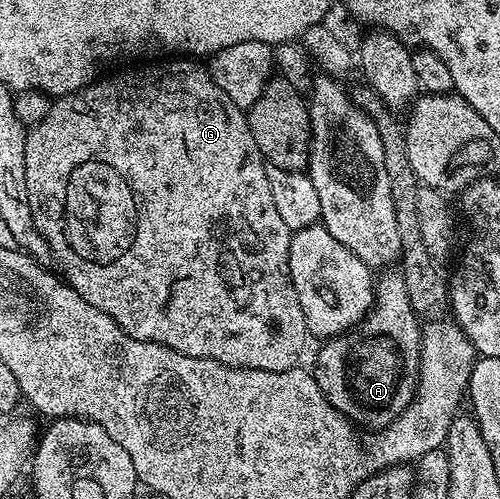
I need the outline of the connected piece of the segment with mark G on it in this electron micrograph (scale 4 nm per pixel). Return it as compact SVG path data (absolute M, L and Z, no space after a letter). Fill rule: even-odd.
M171 57L166 61L151 61L146 65L132 66L135 67L132 71L119 71L116 75L104 74L96 79L94 83L87 87L82 87L80 91L58 96L52 102L49 113L45 113L43 120L34 124L28 130L27 140L25 141L25 185L29 193L29 205L33 213L33 221L39 234L45 237L45 241L51 247L54 262L59 262L60 269L58 268L58 270L61 272L62 278L82 299L89 301L89 305L101 309L101 313L109 313L109 317L113 317L115 324L121 329L125 329L125 333L129 333L129 337L140 339L146 343L160 343L166 347L177 349L189 357L221 361L230 367L261 369L262 371L284 371L300 362L299 354L302 353L307 339L309 340L305 313L301 313L301 301L297 301L297 289L293 289L293 281L289 273L289 245L291 244L293 232L287 228L285 221L281 221L281 213L277 213L277 205L273 205L273 193L269 189L269 177L267 176L268 164L263 156L259 154L257 145L253 141L253 133L249 133L244 108L238 107L233 101L229 101L229 97L225 97L225 93L221 93L221 89L213 81L210 70L204 64L202 67L199 63L202 62L196 61L191 57Z

